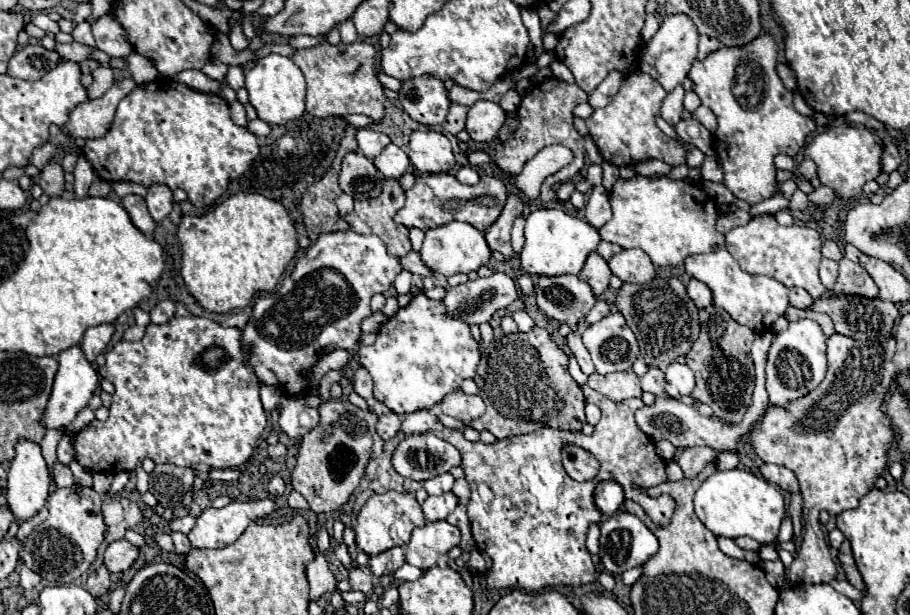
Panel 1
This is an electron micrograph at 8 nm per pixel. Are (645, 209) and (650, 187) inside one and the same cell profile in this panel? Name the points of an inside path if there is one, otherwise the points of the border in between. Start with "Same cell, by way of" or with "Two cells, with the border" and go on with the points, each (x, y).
Same cell, by way of (645, 198)

